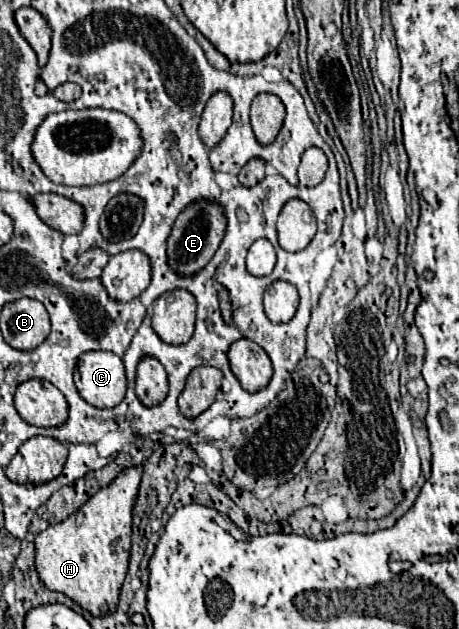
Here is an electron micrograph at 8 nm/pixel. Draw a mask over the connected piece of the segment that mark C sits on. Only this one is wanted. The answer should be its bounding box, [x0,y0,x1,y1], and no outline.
[74,350,126,408]

